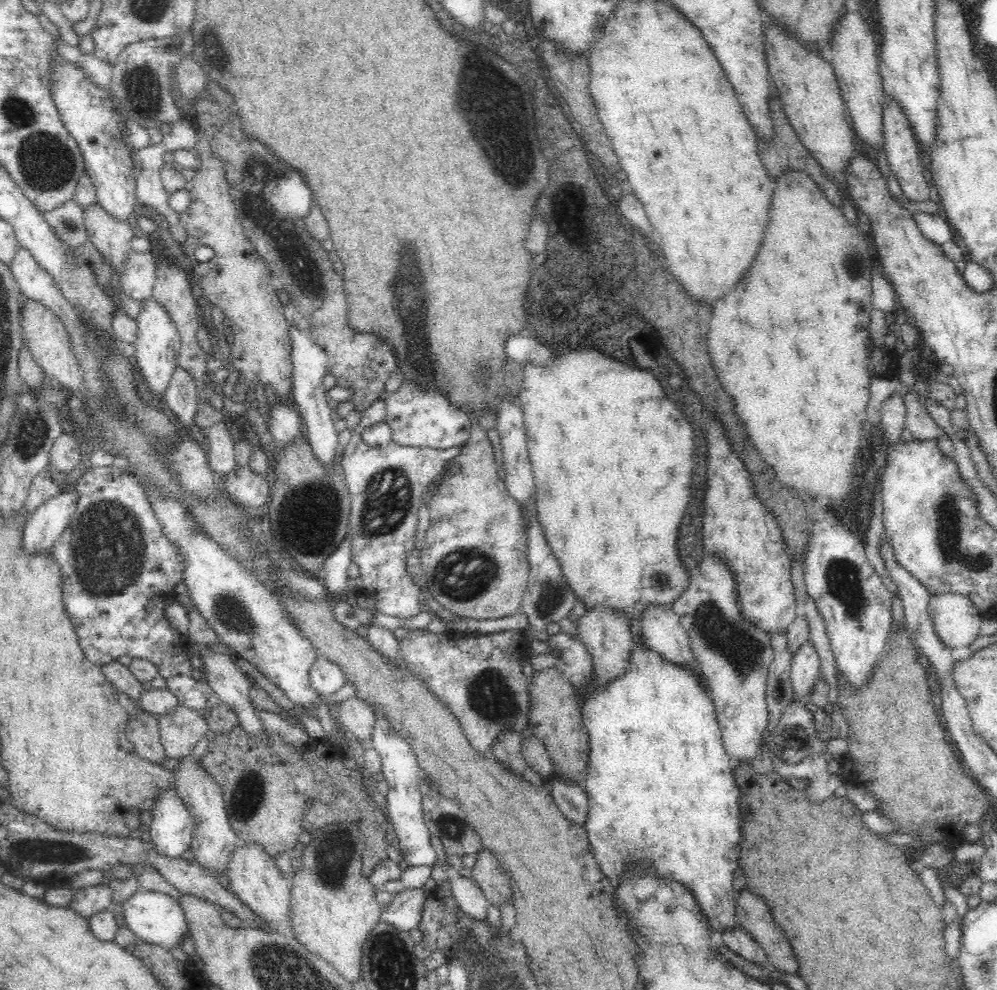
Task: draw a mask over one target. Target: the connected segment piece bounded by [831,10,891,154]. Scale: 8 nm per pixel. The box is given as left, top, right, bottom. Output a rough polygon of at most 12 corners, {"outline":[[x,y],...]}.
{"outline":[[860,13],[833,32],[832,65],[857,138],[884,152],[879,44]]}

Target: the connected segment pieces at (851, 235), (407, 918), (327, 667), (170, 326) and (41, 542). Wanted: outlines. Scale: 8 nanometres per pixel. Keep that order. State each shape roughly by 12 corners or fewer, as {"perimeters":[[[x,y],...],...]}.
{"perimeters":[[[776,182],[712,366],[760,459],[851,509],[867,236]],[[403,890],[381,912],[402,931],[419,927],[430,894]],[[318,655],[310,681],[328,697],[344,687],[346,675],[336,663]],[[152,298],[141,304],[134,358],[163,400],[179,366],[181,338]],[[76,493],[44,501],[22,530],[26,555],[50,552],[76,510]]]}

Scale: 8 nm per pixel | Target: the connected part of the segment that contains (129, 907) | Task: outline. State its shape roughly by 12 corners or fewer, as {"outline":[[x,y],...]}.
{"outline":[[138,888],[120,902],[126,927],[172,948],[189,934],[172,897]]}

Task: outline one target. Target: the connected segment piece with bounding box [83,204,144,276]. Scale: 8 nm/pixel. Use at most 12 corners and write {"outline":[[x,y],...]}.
{"outline":[[99,204],[83,213],[91,244],[121,276],[144,234]]}

